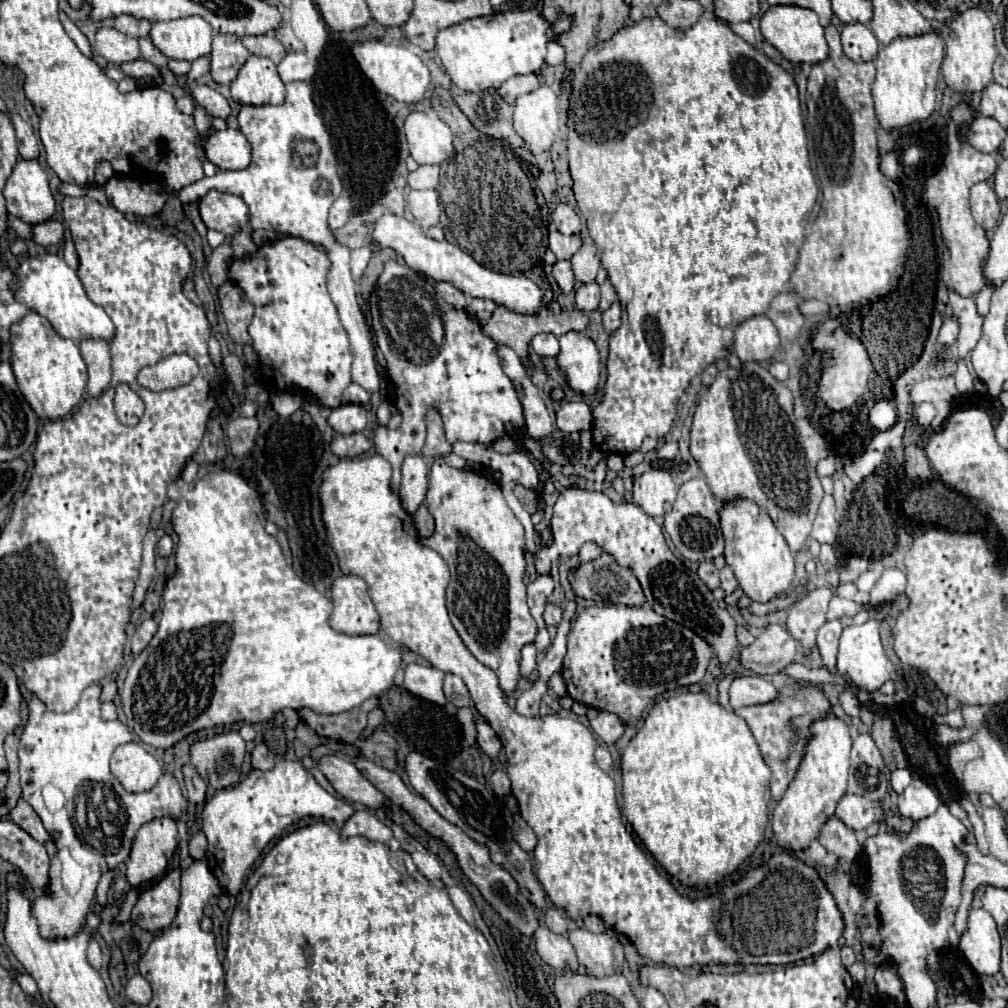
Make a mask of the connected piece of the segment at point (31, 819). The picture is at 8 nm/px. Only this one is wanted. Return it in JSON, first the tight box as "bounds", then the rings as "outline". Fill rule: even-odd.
{"bounds":[9,798,51,844],"outline":[[[21,798],[21,800],[17,802],[17,806],[11,810],[9,818],[11,818],[19,828],[23,828],[31,838],[35,838],[35,840],[41,842],[41,844],[45,844],[45,842],[51,838],[49,832],[43,828],[39,816],[35,814],[35,810],[33,810],[23,798]]]}

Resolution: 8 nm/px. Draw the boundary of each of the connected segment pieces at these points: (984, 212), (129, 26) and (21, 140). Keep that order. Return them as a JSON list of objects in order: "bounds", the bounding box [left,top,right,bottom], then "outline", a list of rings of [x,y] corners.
[{"bounds":[971,182,1001,230],"outline":[[[979,182],[971,188],[971,212],[977,224],[981,224],[985,230],[997,226],[1001,206],[999,206],[999,198],[995,196],[995,190],[989,188],[987,182]]]},{"bounds":[113,14,151,38],"outline":[[[123,14],[123,16],[115,18],[115,26],[113,28],[119,30],[119,32],[123,32],[123,34],[127,34],[127,36],[145,38],[149,34],[149,30],[151,30],[151,22],[149,20],[137,20],[133,16]]]},{"bounds":[11,114,39,158],"outline":[[[11,114],[11,124],[13,124],[15,134],[17,134],[21,158],[37,158],[39,146],[37,146],[37,136],[35,136],[31,124],[27,124],[19,114]]]}]

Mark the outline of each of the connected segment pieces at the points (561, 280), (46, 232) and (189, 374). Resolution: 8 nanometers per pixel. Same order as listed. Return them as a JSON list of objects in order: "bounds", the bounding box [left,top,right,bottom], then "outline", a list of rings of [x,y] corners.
[{"bounds":[553,260,573,294],"outline":[[[557,260],[555,264],[553,264],[553,278],[557,280],[557,284],[559,284],[559,288],[565,292],[565,294],[569,294],[571,290],[573,290],[573,270],[571,270],[571,264],[569,264],[569,260]]]},{"bounds":[33,220,63,246],"outline":[[[47,220],[47,222],[41,222],[41,224],[35,224],[33,226],[33,242],[41,244],[41,246],[51,246],[51,244],[57,244],[61,242],[63,238],[63,224],[59,220]]]},{"bounds":[139,354,199,392],"outline":[[[171,354],[157,362],[157,366],[147,366],[139,372],[139,384],[153,392],[171,390],[189,384],[199,374],[199,366],[187,354]]]}]

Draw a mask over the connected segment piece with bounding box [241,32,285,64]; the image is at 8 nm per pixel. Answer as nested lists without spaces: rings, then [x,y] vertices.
[[[267,32],[267,34],[261,34],[261,36],[243,36],[241,38],[245,48],[255,54],[255,56],[265,56],[269,60],[273,60],[275,64],[279,64],[285,56],[285,48],[283,44],[275,38],[273,32]]]

